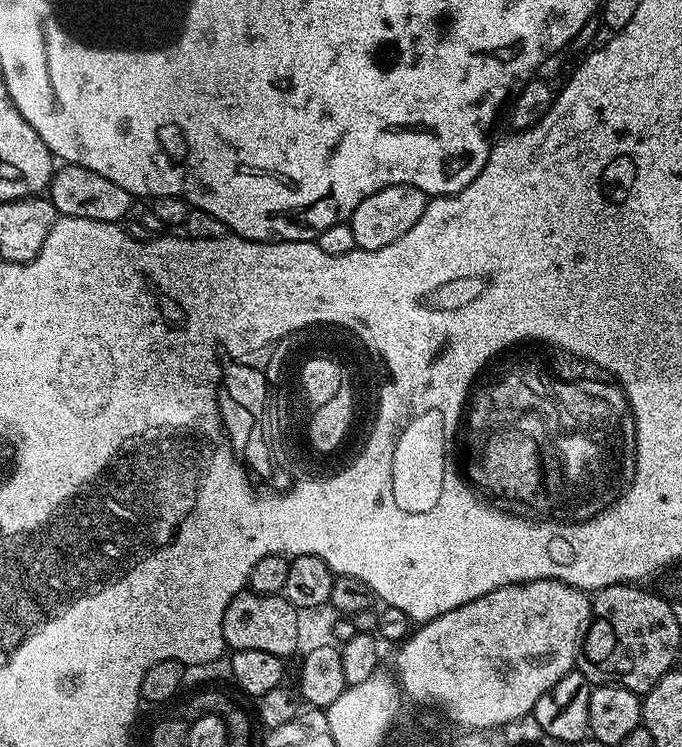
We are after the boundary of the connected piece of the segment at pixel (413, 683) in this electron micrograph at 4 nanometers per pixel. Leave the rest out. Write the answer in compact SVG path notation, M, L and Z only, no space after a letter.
M525 580L523 584L508 584L442 614L437 620L421 623L417 627L420 629L396 656L400 684L412 695L409 697L413 701L447 705L447 715L453 721L456 719L461 729L515 724L535 709L542 694L549 692L567 672L577 667L591 623L592 602L581 589L560 580Z

